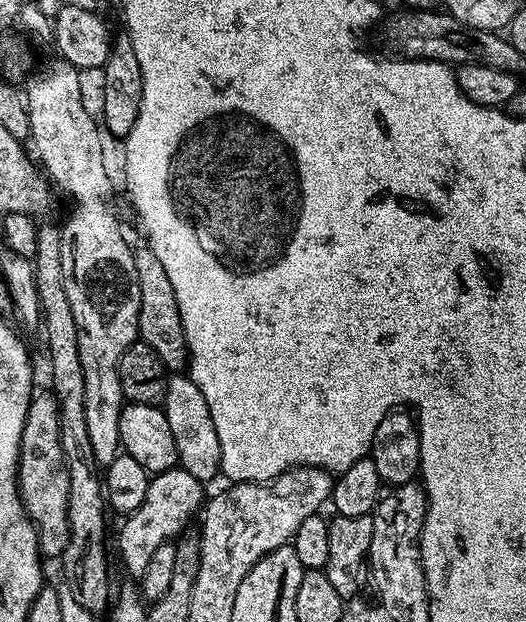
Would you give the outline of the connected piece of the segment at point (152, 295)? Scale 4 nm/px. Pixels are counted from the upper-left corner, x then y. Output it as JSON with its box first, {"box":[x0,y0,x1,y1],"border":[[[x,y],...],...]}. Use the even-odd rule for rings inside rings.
{"box":[134,244,188,371],"border":[[[142,244],[142,247],[137,247],[137,249],[134,250],[134,259],[136,260],[136,276],[140,284],[138,337],[144,344],[148,344],[148,348],[152,348],[152,352],[156,352],[156,356],[160,356],[160,360],[166,365],[167,371],[185,371],[188,366],[186,337],[184,336],[184,328],[180,320],[180,308],[176,304],[176,296],[172,292],[172,284],[169,282],[168,276],[164,272],[163,266],[160,265],[160,260],[156,260],[156,252],[152,252],[149,245]]]}

